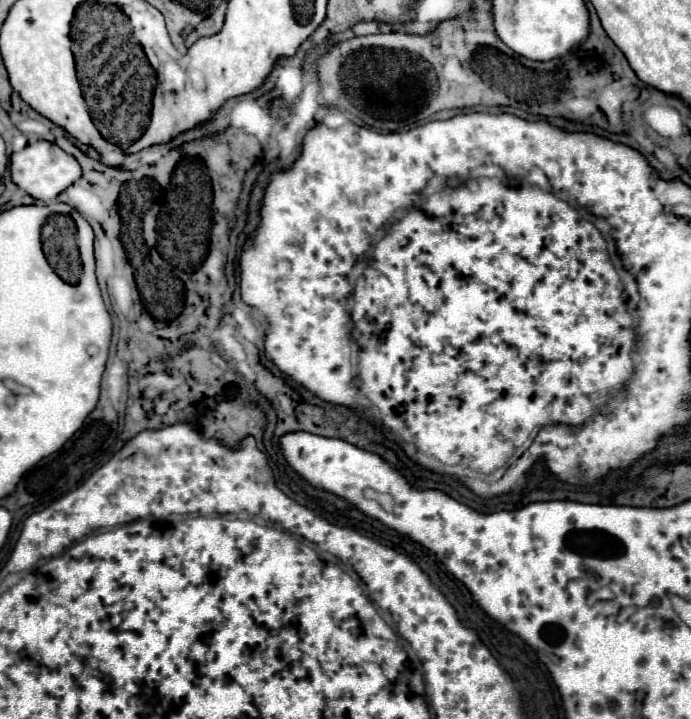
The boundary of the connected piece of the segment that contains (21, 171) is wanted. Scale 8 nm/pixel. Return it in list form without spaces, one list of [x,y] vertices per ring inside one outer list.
[[[44,139],[30,141],[22,151],[12,153],[10,161],[12,161],[12,165],[10,165],[12,181],[20,189],[24,189],[28,195],[32,195],[34,199],[40,199],[40,201],[54,199],[56,195],[60,195],[64,189],[68,189],[72,183],[76,183],[82,177],[82,167],[76,161],[76,157],[72,157],[58,145],[44,141]]]

